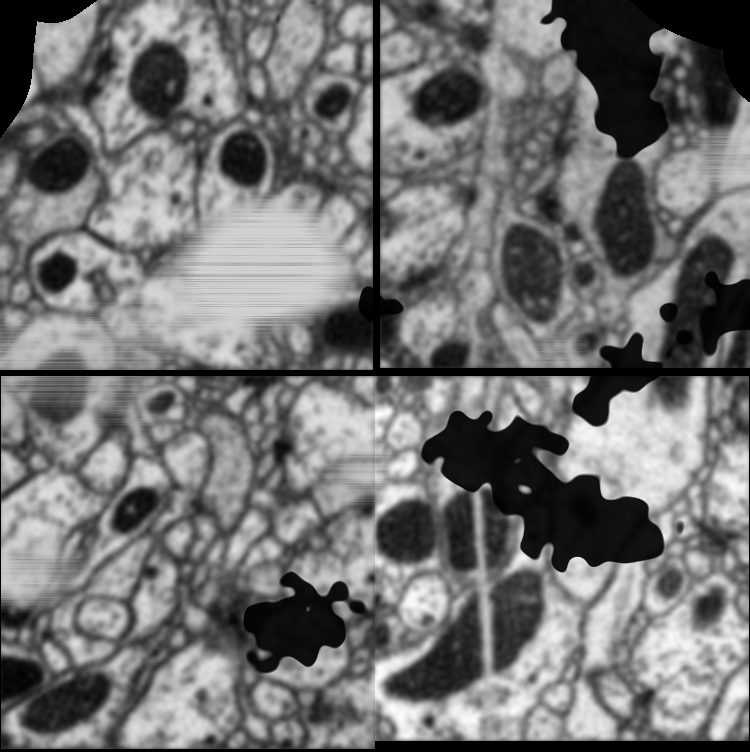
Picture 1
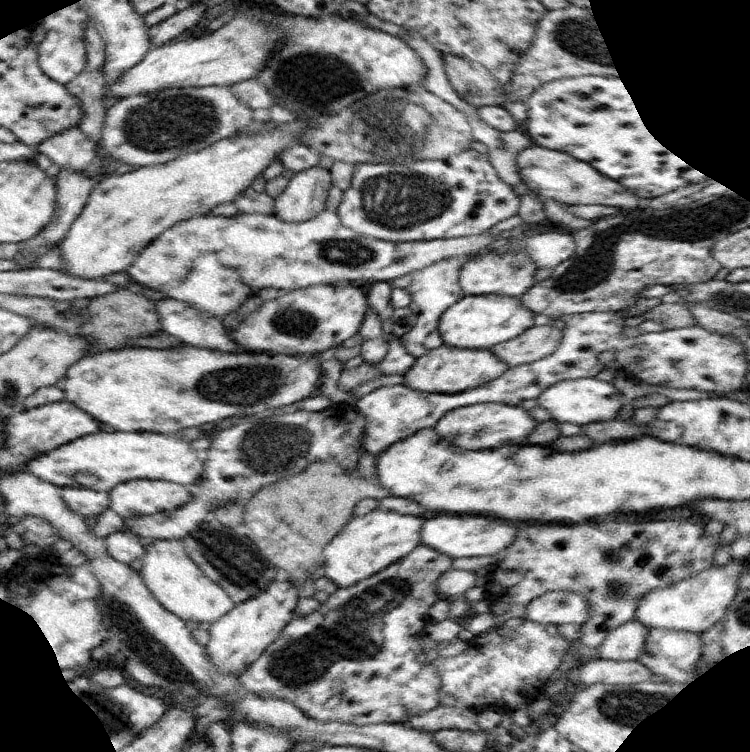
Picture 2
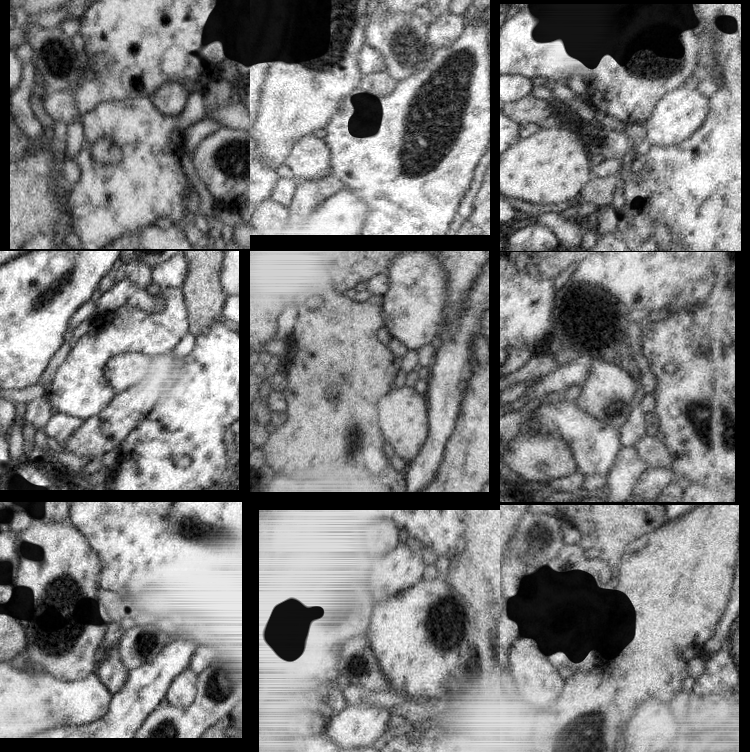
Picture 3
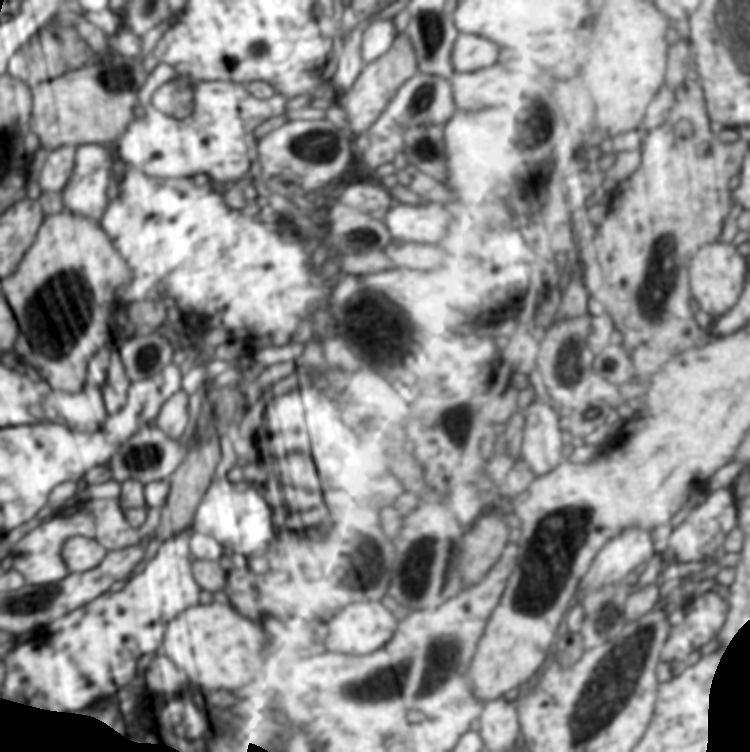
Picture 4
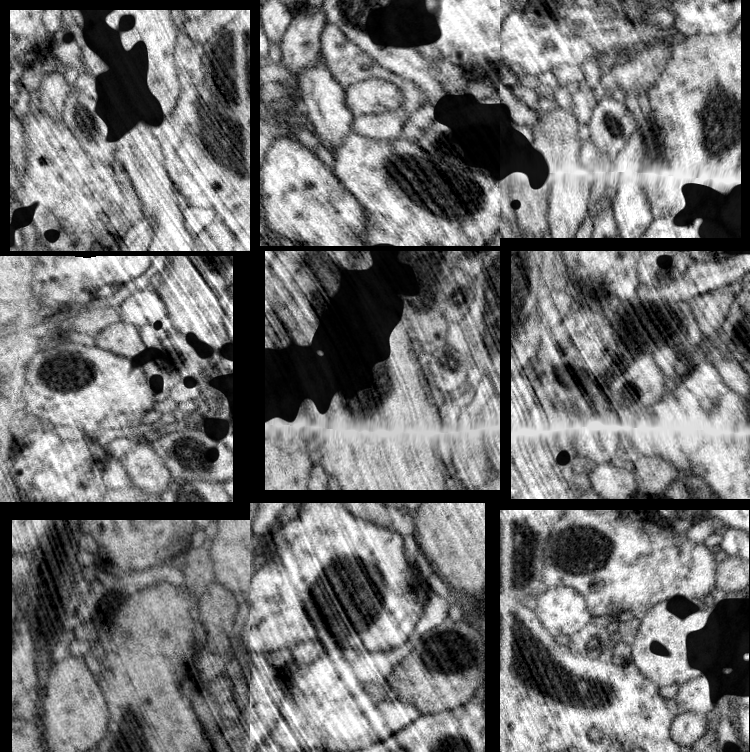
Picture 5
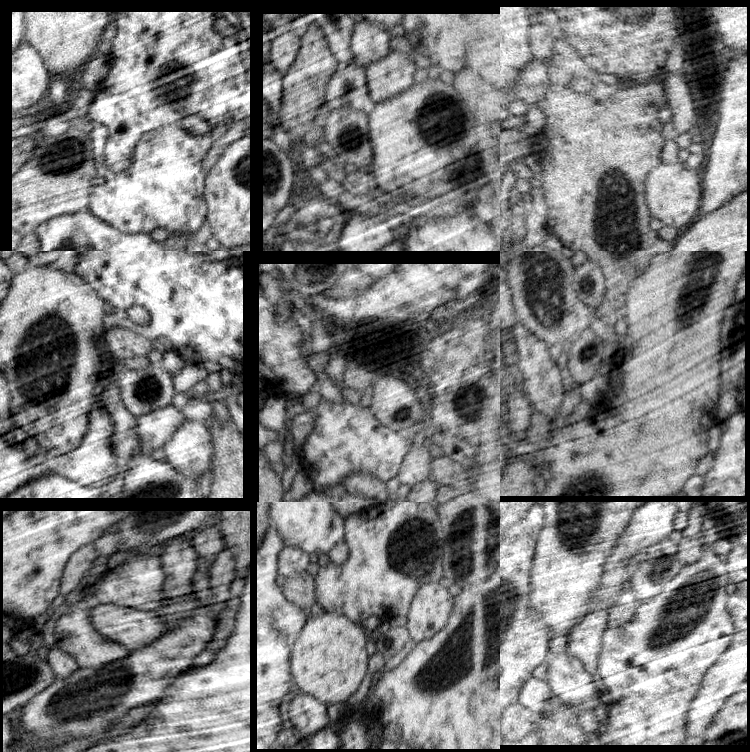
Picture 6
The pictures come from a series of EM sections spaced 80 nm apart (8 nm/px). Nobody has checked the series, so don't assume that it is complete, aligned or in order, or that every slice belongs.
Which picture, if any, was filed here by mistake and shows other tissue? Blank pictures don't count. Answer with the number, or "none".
2

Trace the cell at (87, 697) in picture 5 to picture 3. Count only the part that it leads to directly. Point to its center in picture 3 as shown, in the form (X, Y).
(405, 420)

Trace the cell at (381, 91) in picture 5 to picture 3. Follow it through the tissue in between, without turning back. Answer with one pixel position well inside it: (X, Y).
(124, 370)

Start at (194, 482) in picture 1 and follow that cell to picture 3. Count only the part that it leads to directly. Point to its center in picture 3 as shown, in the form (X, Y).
(181, 693)

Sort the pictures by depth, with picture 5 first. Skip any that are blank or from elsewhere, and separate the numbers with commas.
5, 1, 6, 4, 3

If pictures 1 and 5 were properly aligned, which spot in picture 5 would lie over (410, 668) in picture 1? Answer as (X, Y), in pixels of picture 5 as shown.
(575, 672)

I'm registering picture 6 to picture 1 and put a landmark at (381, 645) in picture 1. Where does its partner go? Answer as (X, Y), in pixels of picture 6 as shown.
(394, 653)

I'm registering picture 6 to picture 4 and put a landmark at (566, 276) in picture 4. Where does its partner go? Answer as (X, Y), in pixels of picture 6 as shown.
(519, 231)

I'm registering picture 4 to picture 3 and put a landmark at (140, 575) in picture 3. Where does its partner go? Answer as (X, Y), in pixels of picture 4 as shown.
(149, 282)

